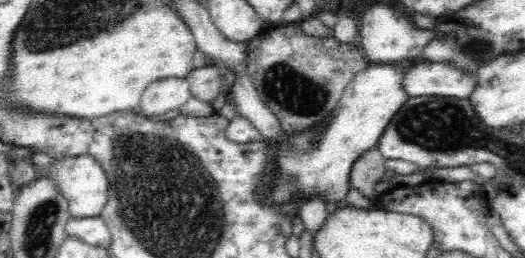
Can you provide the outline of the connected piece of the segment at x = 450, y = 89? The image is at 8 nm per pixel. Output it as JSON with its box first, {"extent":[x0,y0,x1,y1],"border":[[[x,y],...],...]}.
{"extent":[403,61,476,99],"border":[[[432,61],[409,65],[403,82],[408,97],[428,95],[469,99],[476,85],[475,73],[465,73],[448,63]]]}

